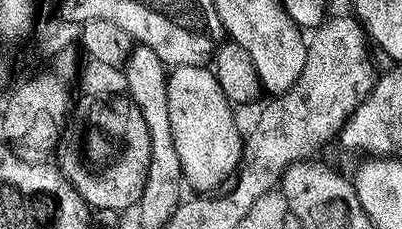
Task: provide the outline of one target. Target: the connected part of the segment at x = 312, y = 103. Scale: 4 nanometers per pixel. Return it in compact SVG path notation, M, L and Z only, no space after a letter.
M354 16L331 17L312 32L307 42L306 63L298 83L282 96L283 103L271 103L262 111L259 121L244 138L243 157L235 175L237 181L230 195L227 195L228 206L239 211L237 213L246 213L255 199L272 190L282 180L284 169L298 161L312 158L317 149L327 141L333 141L357 106L367 98L371 86L377 80L377 73L371 70L371 57L367 54L369 38Z

